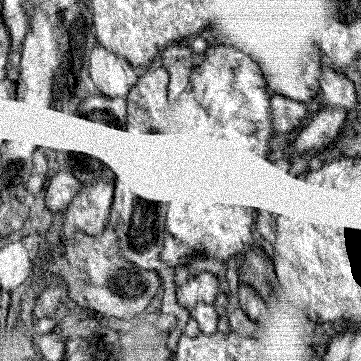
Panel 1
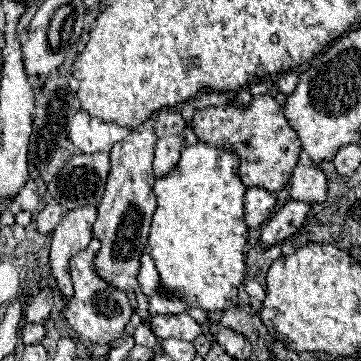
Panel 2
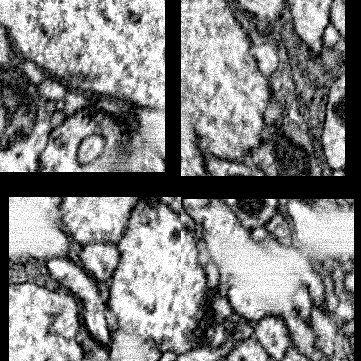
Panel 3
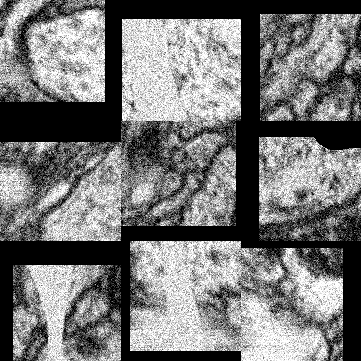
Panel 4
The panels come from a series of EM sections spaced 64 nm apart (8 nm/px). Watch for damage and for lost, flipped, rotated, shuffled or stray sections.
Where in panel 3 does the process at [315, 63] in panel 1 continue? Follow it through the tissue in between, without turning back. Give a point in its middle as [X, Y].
[95, 216]

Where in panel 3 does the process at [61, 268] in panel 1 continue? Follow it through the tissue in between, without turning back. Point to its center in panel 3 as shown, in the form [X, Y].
[199, 360]

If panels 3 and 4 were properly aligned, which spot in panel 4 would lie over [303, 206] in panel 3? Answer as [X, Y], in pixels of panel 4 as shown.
[146, 171]

